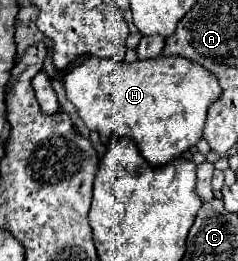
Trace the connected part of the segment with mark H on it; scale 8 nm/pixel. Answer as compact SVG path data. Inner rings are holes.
M160 55L146 61L138 59L134 63L88 57L82 65L74 67L66 75L64 87L68 101L78 109L78 115L88 125L88 129L100 133L102 143L108 145L118 137L128 137L138 145L142 157L154 167L178 159L184 151L188 151L202 139L208 107L222 95L218 79L208 69L178 55L174 57Z

